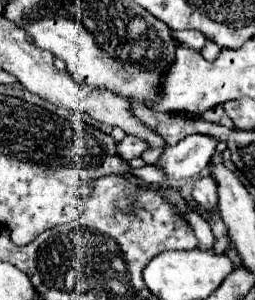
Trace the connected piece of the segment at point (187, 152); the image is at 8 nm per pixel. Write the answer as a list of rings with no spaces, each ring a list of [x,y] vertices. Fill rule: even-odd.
[[[194,134],[184,138],[176,146],[168,146],[168,150],[162,152],[162,156],[154,166],[166,178],[184,180],[204,170],[214,152],[216,152],[216,138]]]

